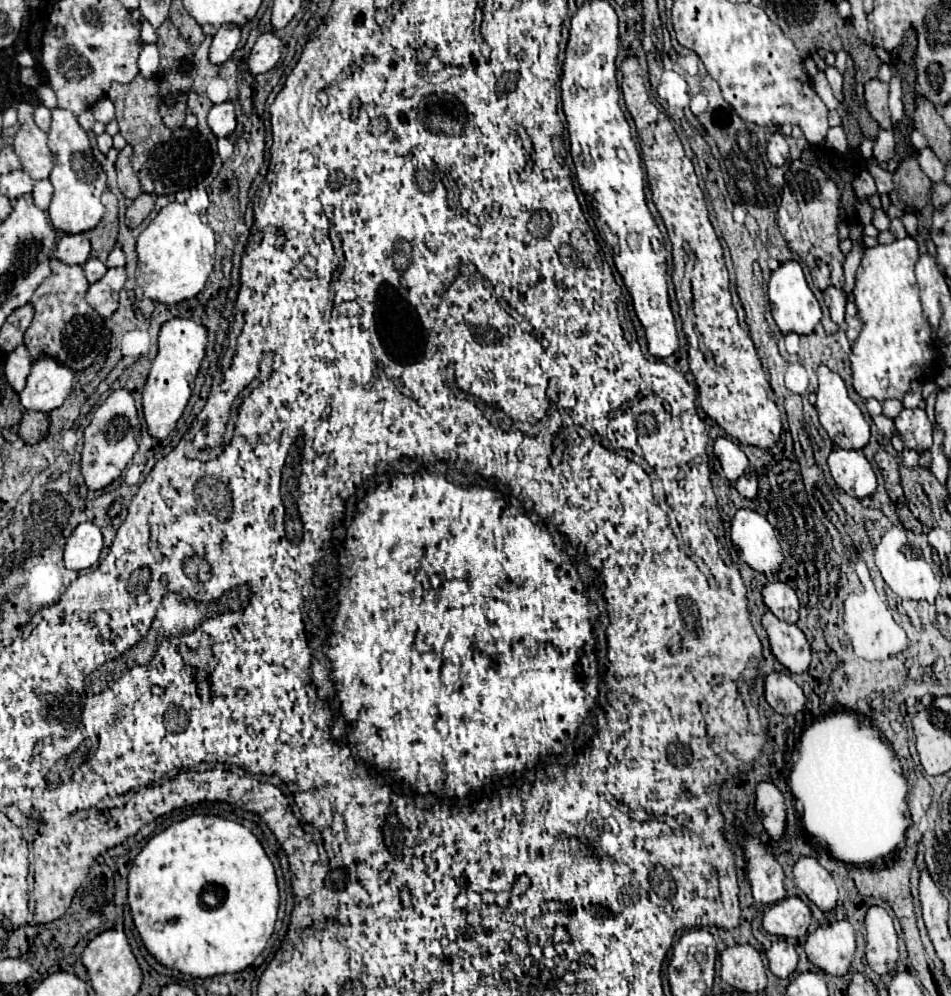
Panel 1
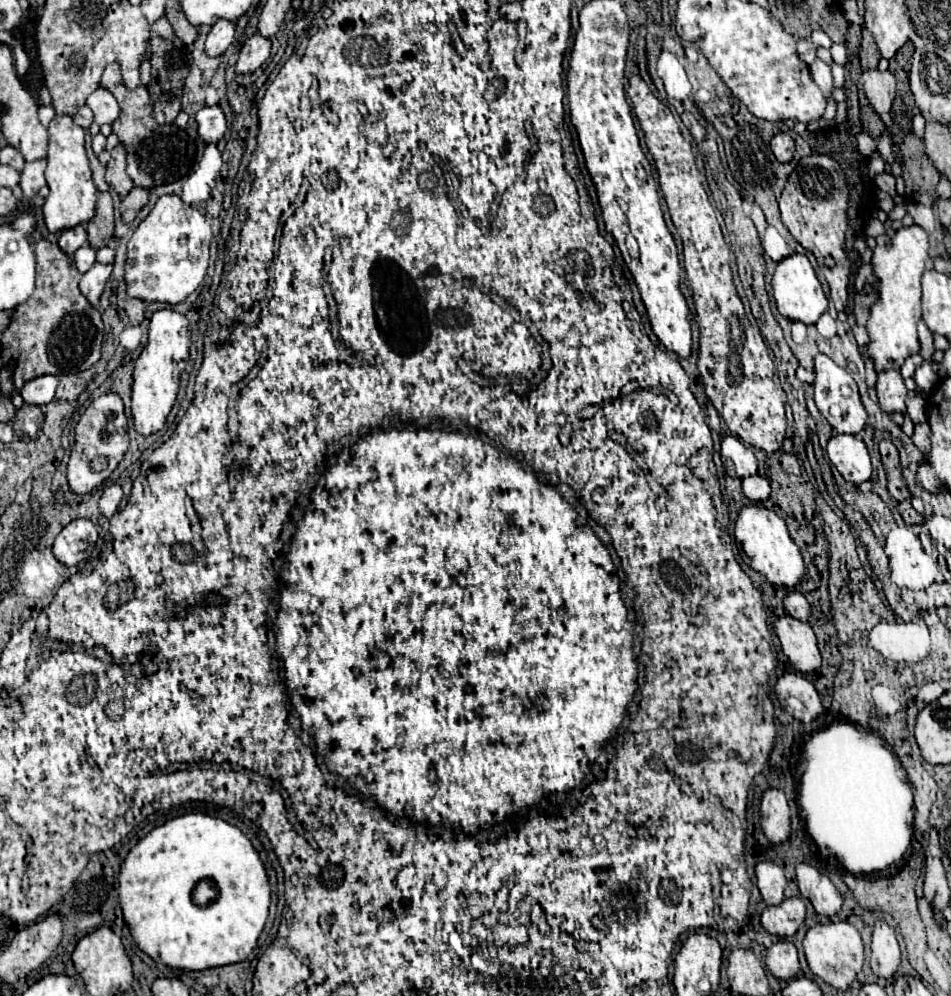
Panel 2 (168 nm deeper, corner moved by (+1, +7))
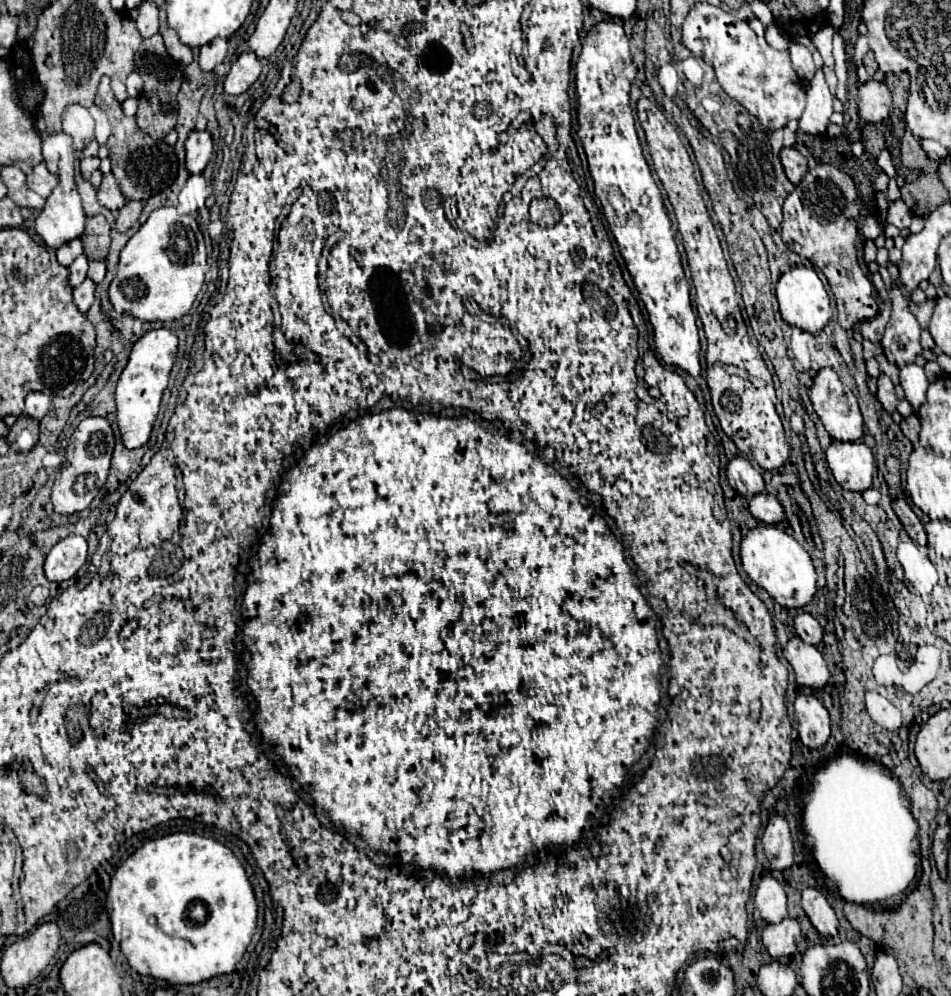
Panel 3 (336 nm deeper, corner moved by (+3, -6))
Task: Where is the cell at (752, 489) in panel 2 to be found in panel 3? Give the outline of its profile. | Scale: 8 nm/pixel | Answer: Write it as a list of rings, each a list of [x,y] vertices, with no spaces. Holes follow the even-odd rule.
[[[763,492],[763,494],[757,494],[755,498],[751,498],[749,500],[749,510],[763,524],[777,524],[777,522],[781,522],[785,518],[783,506],[769,492]]]

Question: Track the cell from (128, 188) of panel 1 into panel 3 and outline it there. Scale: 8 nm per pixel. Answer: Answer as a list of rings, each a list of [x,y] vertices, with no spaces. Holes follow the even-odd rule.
[[[103,174],[103,180],[101,180],[101,186],[97,190],[97,200],[101,206],[109,208],[111,212],[119,212],[125,204],[125,198],[113,178],[113,174]]]

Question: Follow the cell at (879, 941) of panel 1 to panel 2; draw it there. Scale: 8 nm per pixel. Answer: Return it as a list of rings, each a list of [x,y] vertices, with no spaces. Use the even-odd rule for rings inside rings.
[[[879,919],[873,927],[873,941],[871,941],[871,969],[879,977],[893,977],[901,963],[901,951],[895,937],[893,927]]]

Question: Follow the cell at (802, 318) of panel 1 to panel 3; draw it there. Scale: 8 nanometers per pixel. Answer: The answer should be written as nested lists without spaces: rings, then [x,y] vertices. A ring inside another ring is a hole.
[[[805,266],[799,268],[791,268],[789,272],[785,272],[779,282],[777,282],[777,300],[779,300],[779,308],[781,308],[781,316],[785,322],[789,322],[791,326],[797,326],[805,332],[819,332],[825,328],[825,324],[831,320],[833,316],[833,306],[831,306],[831,296],[825,290],[823,282],[819,280],[817,272]]]

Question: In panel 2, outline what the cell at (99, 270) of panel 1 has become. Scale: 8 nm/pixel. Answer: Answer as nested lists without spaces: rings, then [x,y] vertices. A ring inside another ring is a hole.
[[[85,243],[81,249],[77,249],[77,253],[73,255],[73,259],[75,259],[75,263],[77,263],[77,269],[79,269],[81,273],[89,271],[89,269],[91,269],[91,267],[97,263],[95,249],[91,249],[87,243]]]

